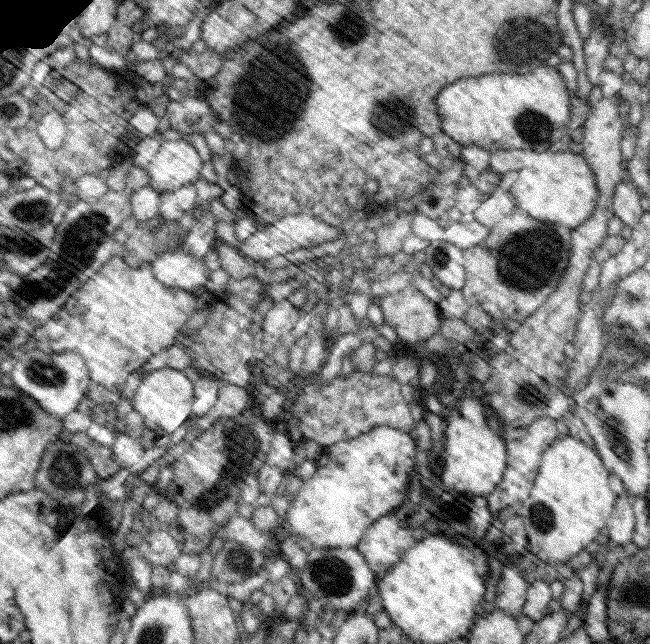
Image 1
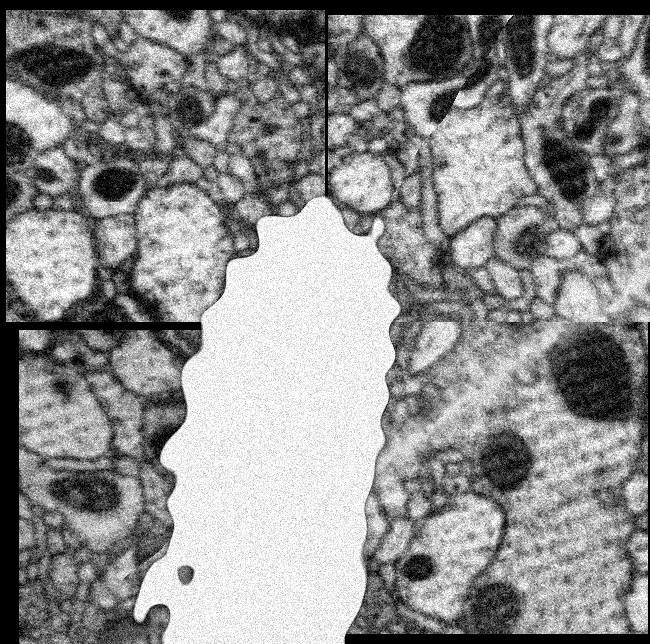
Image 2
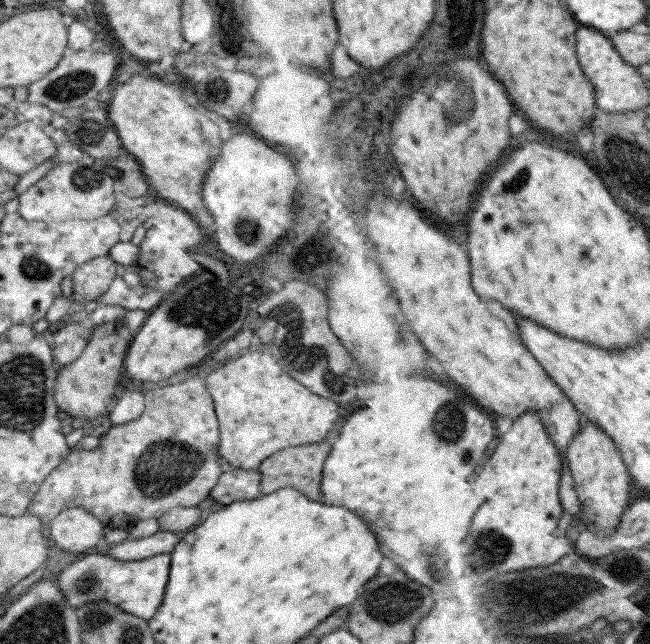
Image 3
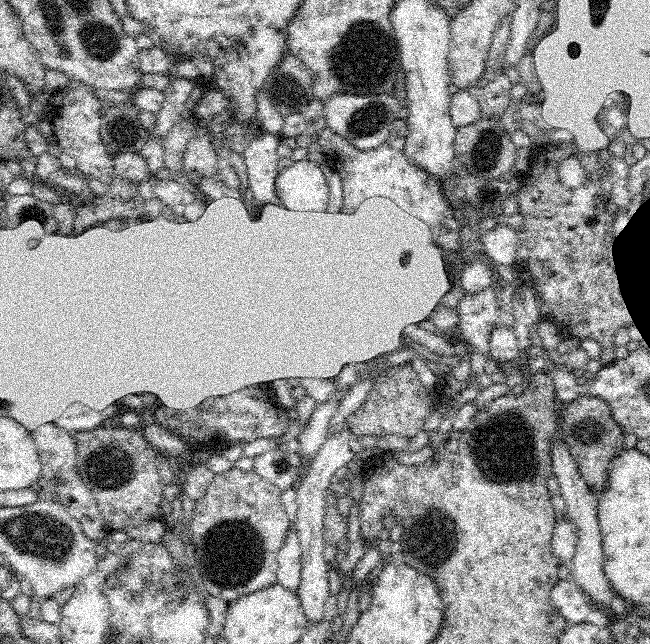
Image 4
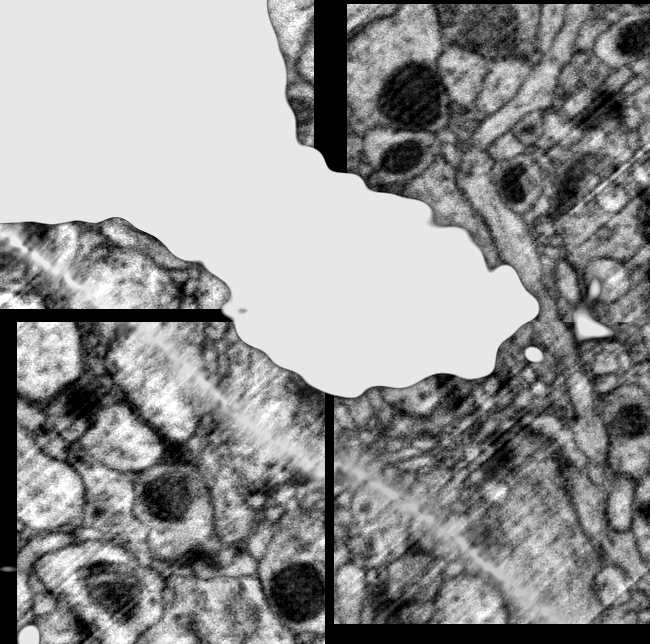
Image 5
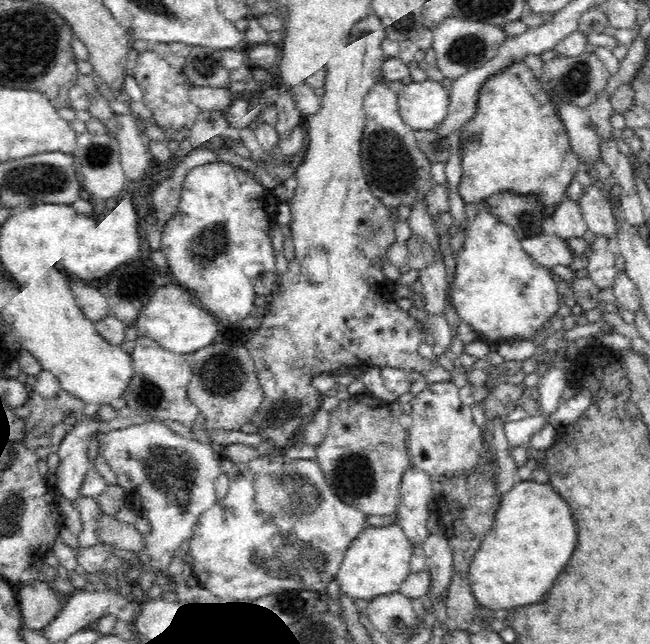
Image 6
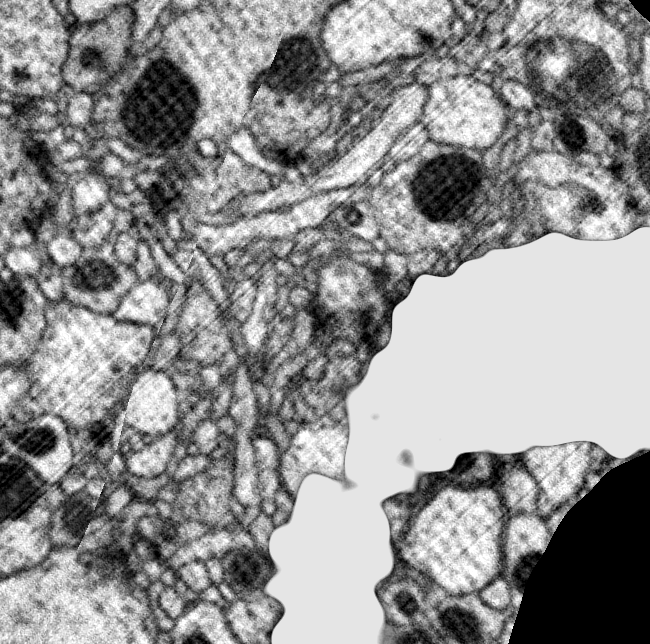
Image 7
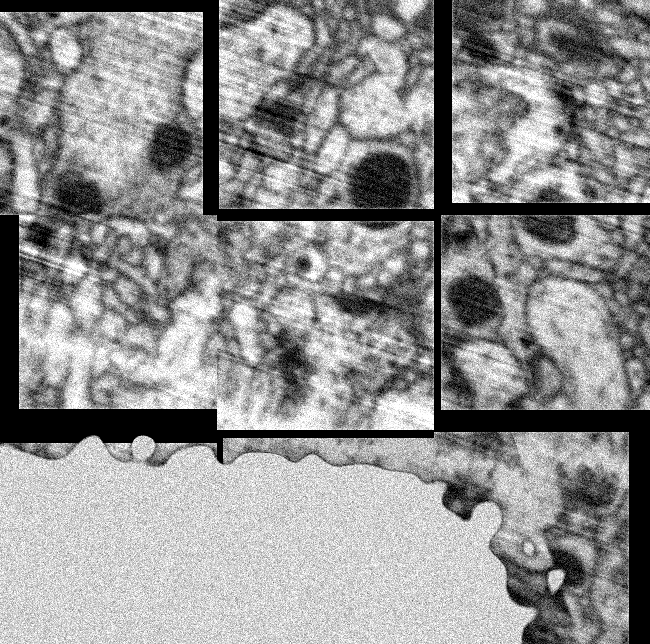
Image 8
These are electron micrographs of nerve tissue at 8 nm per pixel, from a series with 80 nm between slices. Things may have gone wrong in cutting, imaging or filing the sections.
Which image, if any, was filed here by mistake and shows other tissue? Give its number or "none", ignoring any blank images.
3

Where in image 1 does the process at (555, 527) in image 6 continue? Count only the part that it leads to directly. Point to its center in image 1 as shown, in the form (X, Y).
(497, 111)

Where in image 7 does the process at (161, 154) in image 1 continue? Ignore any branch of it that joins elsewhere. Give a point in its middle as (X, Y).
(89, 191)

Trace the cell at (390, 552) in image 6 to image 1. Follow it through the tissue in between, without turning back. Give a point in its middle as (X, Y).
(559, 187)

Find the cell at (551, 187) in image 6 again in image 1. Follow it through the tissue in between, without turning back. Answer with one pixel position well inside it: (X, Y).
(121, 316)

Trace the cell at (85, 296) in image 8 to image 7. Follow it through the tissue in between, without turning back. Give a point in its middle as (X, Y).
(92, 230)

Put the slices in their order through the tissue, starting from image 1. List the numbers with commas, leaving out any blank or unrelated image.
1, 2, 7, 4, 8, 5, 6

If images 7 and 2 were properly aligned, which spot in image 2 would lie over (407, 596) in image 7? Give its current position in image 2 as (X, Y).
(51, 186)

